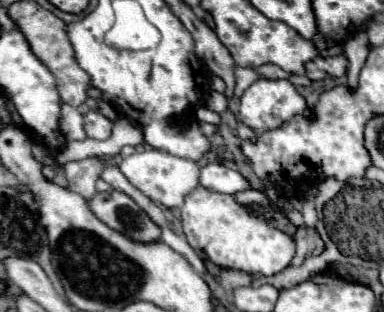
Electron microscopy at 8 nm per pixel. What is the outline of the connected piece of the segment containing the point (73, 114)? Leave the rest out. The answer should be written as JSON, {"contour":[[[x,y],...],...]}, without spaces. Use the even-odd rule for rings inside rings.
{"contour":[[[62,104],[62,114],[60,114],[60,132],[66,140],[84,140],[86,132],[82,126],[82,114],[78,108],[70,104]]]}

